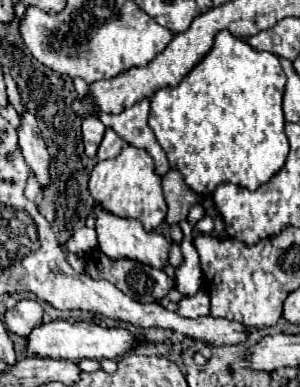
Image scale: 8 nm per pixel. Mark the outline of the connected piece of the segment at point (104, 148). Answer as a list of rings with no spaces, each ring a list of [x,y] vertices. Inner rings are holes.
[[[107,127],[105,137],[103,137],[103,141],[99,145],[99,151],[97,151],[97,159],[99,161],[113,159],[113,157],[117,157],[121,153],[121,149],[123,149],[123,139],[113,129]]]

